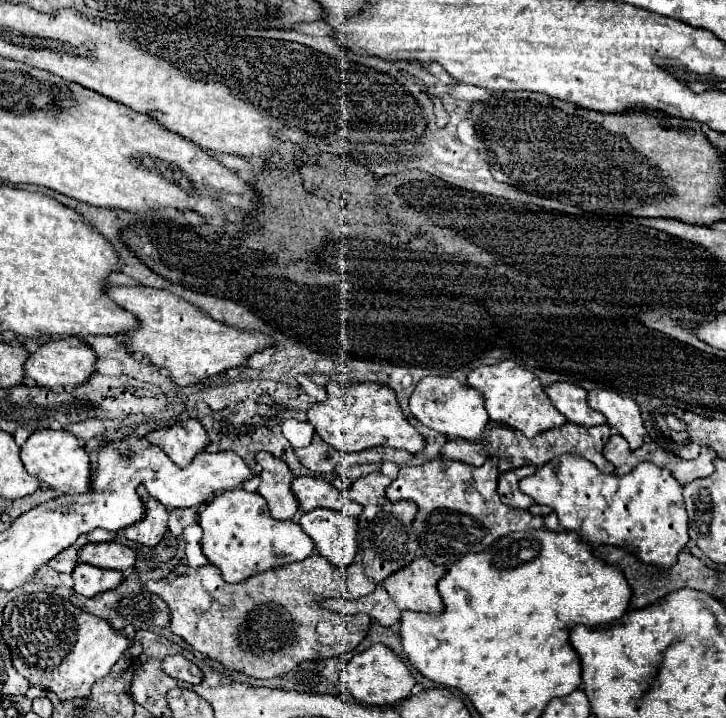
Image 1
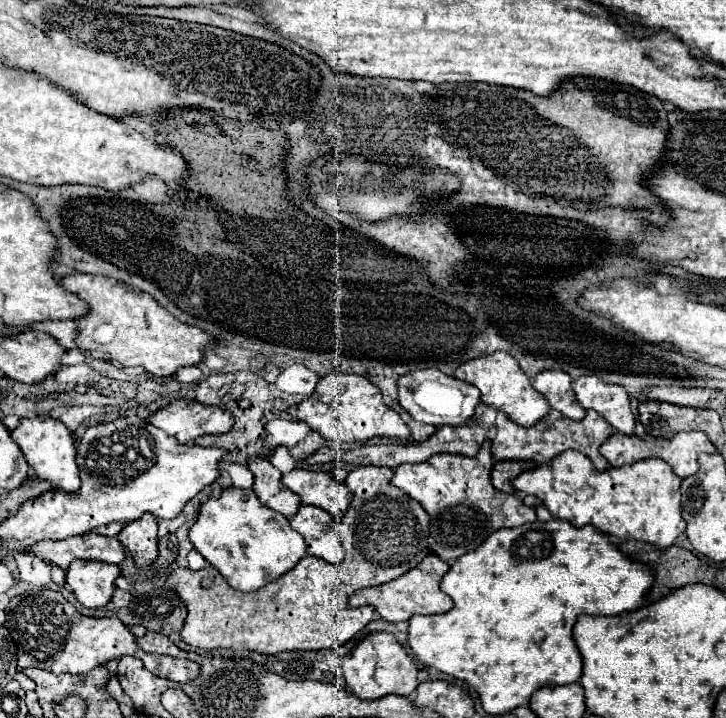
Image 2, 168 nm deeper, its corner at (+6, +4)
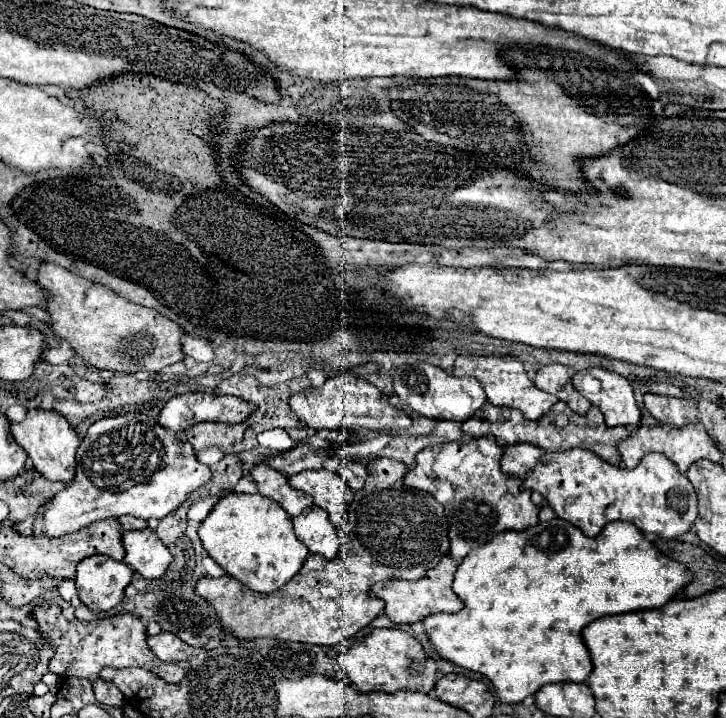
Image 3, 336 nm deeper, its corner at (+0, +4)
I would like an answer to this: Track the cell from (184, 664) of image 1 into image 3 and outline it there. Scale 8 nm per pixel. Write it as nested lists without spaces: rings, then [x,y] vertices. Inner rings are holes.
[[[46,599],[32,607],[32,617],[38,623],[36,631],[42,635],[42,639],[56,649],[52,659],[48,661],[48,669],[62,679],[84,677],[84,679],[96,681],[100,677],[100,671],[106,667],[114,667],[114,669],[142,667],[156,673],[168,683],[180,683],[190,669],[186,661],[162,663],[160,659],[156,659],[156,655],[146,645],[146,637],[148,637],[146,627],[142,625],[142,621],[138,621],[134,615],[128,615],[128,613],[112,615],[98,621],[78,621],[78,619],[68,621],[62,615],[60,605],[56,601]]]

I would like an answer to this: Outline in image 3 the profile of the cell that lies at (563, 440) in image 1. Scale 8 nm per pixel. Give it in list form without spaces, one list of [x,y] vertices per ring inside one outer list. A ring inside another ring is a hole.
[[[558,401],[554,405],[554,413],[556,413],[556,421],[550,419],[550,415],[544,415],[544,417],[536,419],[536,421],[530,421],[530,419],[524,419],[520,415],[520,411],[516,411],[516,409],[498,407],[496,421],[480,423],[480,427],[488,429],[488,433],[494,431],[500,447],[516,445],[516,443],[530,443],[530,445],[542,447],[544,451],[566,451],[568,449],[566,445],[570,443],[570,449],[574,449],[574,447],[590,449],[596,455],[600,455],[604,461],[608,461],[610,465],[618,465],[620,463],[620,455],[616,451],[616,445],[618,445],[618,441],[622,441],[622,439],[626,439],[630,435],[626,427],[608,427],[604,423],[602,411],[598,407],[592,407],[586,415],[576,415],[562,401]]]

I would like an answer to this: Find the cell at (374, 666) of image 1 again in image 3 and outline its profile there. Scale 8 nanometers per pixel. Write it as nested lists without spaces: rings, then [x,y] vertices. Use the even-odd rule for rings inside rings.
[[[374,629],[362,643],[350,647],[344,655],[344,671],[350,681],[364,693],[384,691],[394,693],[400,689],[412,689],[428,693],[436,683],[436,663],[426,655],[422,645],[406,631],[400,629]]]

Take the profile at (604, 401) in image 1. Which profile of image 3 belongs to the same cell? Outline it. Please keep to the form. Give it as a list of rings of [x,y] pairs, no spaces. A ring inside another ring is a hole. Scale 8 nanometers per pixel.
[[[598,367],[580,371],[572,377],[572,385],[592,405],[596,405],[608,425],[638,425],[642,415],[634,399],[632,385],[618,373]]]

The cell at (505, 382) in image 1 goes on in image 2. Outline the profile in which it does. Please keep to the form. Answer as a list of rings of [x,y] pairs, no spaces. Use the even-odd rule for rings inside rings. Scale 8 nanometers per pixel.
[[[496,351],[492,355],[470,359],[454,371],[454,377],[476,385],[482,393],[482,403],[502,409],[514,423],[518,423],[522,427],[532,427],[534,423],[542,421],[546,417],[546,413],[550,411],[546,397],[540,395],[532,387],[530,377],[524,375],[524,371],[518,367],[518,361],[512,355],[508,355],[506,351]]]

